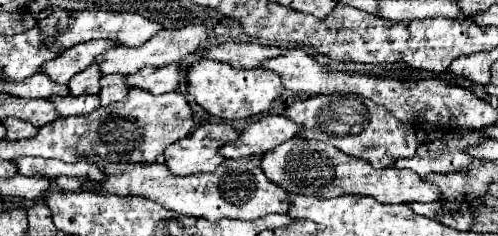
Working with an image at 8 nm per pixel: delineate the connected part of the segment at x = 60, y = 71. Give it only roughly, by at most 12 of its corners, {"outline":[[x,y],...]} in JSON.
{"outline":[[110,40],[78,44],[42,64],[56,84],[68,80],[116,44]]}

